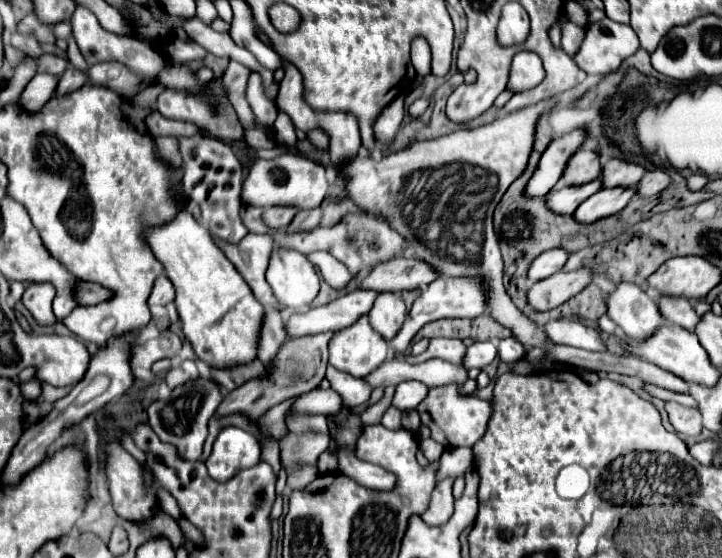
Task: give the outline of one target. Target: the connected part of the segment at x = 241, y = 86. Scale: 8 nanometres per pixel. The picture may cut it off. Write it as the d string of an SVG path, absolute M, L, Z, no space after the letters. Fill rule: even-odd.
M231 61L227 71L225 71L225 77L223 77L223 87L227 91L229 103L233 105L235 113L237 113L241 125L243 125L244 137L249 146L254 149L271 149L274 147L275 141L271 137L267 137L266 142L264 142L264 134L256 128L255 115L253 115L253 111L251 111L251 107L245 99L245 89L247 89L249 75L251 75L251 71L245 65Z

